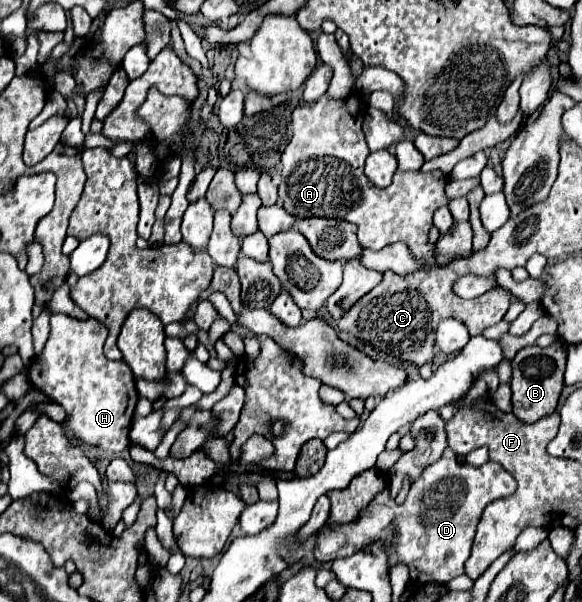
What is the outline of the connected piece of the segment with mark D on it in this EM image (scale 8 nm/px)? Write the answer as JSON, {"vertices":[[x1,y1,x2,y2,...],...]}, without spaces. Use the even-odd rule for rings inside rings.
{"vertices":[[440,457,410,485,410,493,402,505,396,505,388,497,388,489,384,489,366,509,360,511,358,521,324,527,320,531,314,557,320,563,334,561,380,539,388,547,390,567,400,561,406,563,410,567,412,583,448,583,464,573,484,507,496,499,510,497,514,489,514,477,494,461,488,461,482,467,470,467,456,459],[394,529,398,529,398,543,392,547]]}

